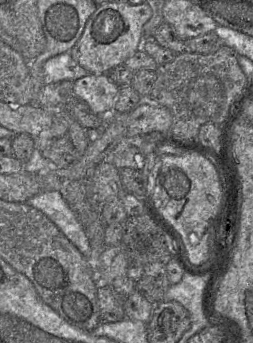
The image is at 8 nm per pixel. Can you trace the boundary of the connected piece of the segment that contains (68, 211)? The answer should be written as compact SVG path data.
M59 191L41 192L25 203L44 213L83 256L91 257L90 241L77 216Z

